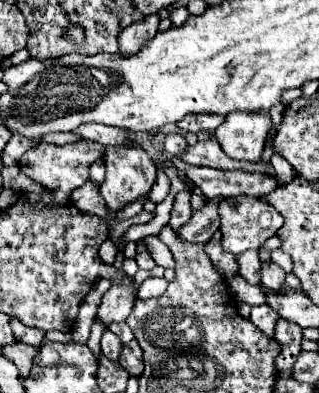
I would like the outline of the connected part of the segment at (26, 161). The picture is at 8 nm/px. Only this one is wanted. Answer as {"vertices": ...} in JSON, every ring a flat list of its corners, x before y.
{"vertices":[[80,141,80,143,68,143,68,145,50,145,40,143,34,149,28,149,20,159,20,171,26,173,30,179,34,179,38,185,46,187,50,193,66,191,66,185,72,185,72,191,90,177,90,165,104,157,104,147,94,141]]}

